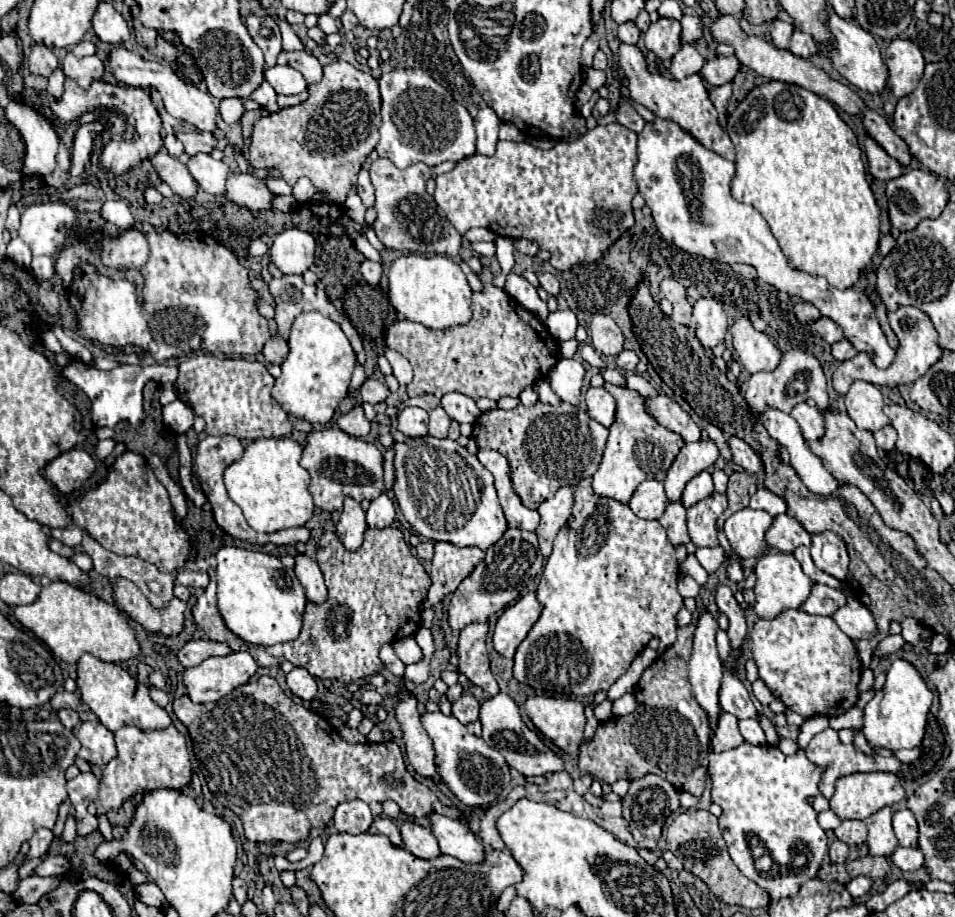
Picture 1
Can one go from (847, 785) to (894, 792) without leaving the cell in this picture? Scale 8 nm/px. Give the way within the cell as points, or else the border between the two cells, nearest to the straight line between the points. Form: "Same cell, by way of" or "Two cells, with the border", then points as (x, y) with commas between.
Same cell, by way of (869, 794), (888, 795)

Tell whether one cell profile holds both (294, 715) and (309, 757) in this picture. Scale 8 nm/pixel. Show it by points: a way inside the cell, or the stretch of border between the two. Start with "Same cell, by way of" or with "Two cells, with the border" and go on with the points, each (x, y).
Same cell, by way of (310, 723)

